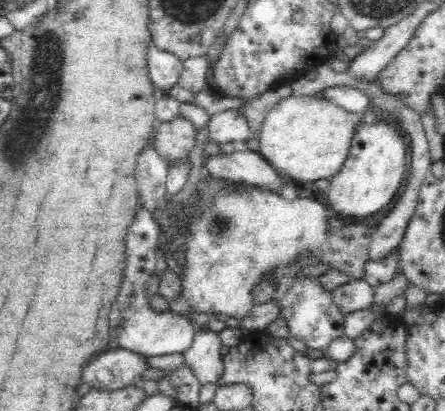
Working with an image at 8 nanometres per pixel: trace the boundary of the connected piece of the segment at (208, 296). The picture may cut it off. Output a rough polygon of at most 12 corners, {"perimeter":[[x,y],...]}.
{"perimeter":[[219,192],[189,226],[169,310],[245,318],[305,251],[359,279],[373,228],[321,195]]}

